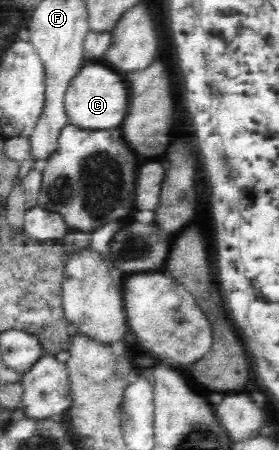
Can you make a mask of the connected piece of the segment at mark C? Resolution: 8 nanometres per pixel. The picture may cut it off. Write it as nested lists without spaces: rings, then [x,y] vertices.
[[[83,64],[79,72],[70,80],[64,94],[64,105],[68,123],[87,130],[109,130],[120,126],[128,106],[127,84],[109,68],[101,64]]]

